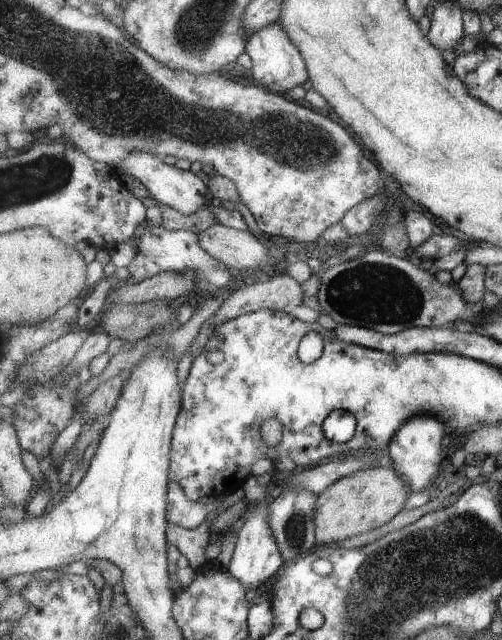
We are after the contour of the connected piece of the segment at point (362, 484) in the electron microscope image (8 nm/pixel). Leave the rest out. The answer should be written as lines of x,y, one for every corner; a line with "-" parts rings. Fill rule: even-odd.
394,466
363,469
341,478
320,494
316,504
318,544
341,542
381,528
406,508
412,494
410,484

